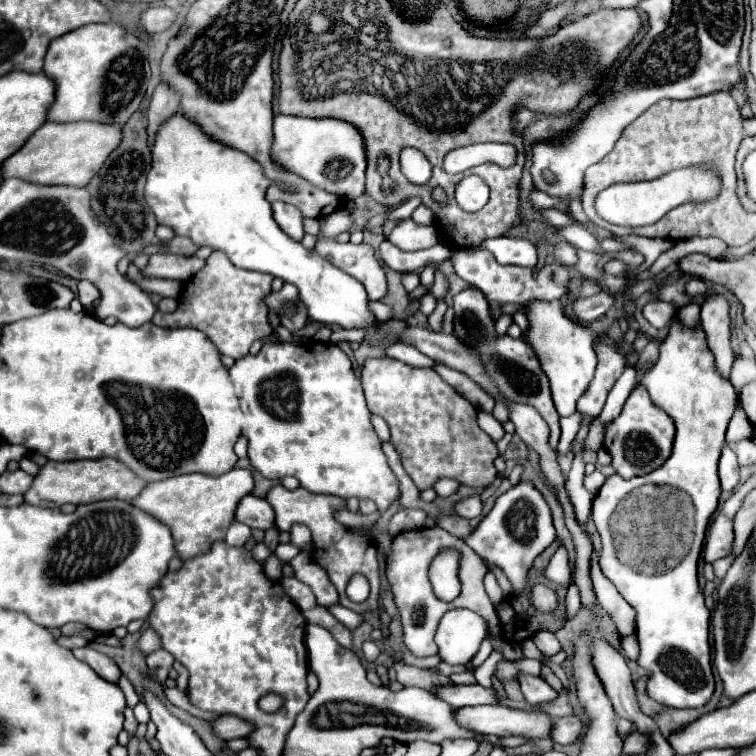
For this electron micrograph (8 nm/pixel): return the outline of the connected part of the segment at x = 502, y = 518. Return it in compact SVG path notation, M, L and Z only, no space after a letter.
M519 482L495 500L493 510L481 520L477 530L465 540L481 558L499 566L513 584L511 594L523 592L531 562L555 540L551 510L543 494L531 482Z

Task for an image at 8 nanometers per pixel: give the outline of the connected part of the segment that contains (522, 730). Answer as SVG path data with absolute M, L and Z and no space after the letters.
M503 704L491 706L465 706L455 712L457 724L481 736L527 736L527 738L547 738L551 728L551 718L543 712L515 710Z

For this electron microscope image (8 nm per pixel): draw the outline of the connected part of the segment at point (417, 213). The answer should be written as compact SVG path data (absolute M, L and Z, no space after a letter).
M423 204L419 205L415 209L411 215L411 218L418 224L423 225L431 225L435 222L434 213Z

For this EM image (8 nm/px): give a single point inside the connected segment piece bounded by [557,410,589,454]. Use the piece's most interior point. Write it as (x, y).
(570, 425)

